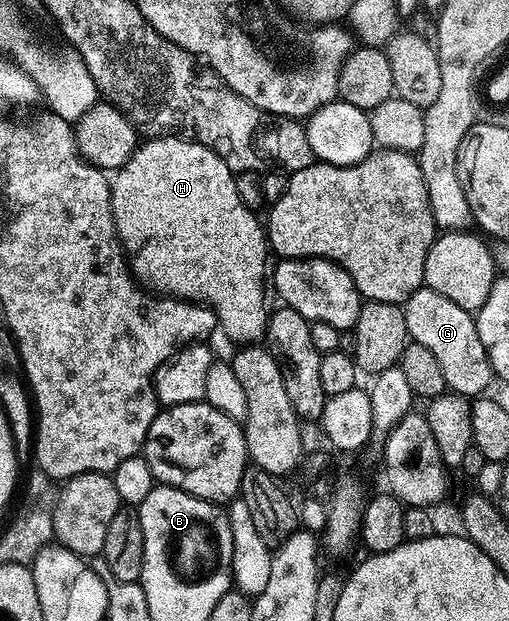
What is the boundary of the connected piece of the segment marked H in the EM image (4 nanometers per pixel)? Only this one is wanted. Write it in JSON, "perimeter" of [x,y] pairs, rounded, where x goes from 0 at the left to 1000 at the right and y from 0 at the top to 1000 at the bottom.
{"perimeter":[[[332,216],[285,224],[269,237],[267,246],[242,267],[226,272],[224,282],[216,290],[216,301],[220,306],[220,343],[228,359],[228,374],[236,380],[238,393],[244,395],[244,404],[250,417],[255,420],[259,441],[277,459],[289,461],[314,473],[367,480],[379,486],[399,486],[422,496],[430,533],[434,536],[440,533],[456,548],[511,551],[521,546],[527,533],[527,510],[530,507],[530,496],[519,491],[519,457],[523,464],[523,433],[528,430],[527,412],[530,414],[523,367],[515,359],[513,349],[509,354],[503,349],[505,343],[481,332],[475,319],[468,319],[468,300],[464,298],[464,285],[456,271],[444,267],[444,261],[418,238],[411,238],[409,233],[397,232],[389,225],[363,222],[354,216]]]}

